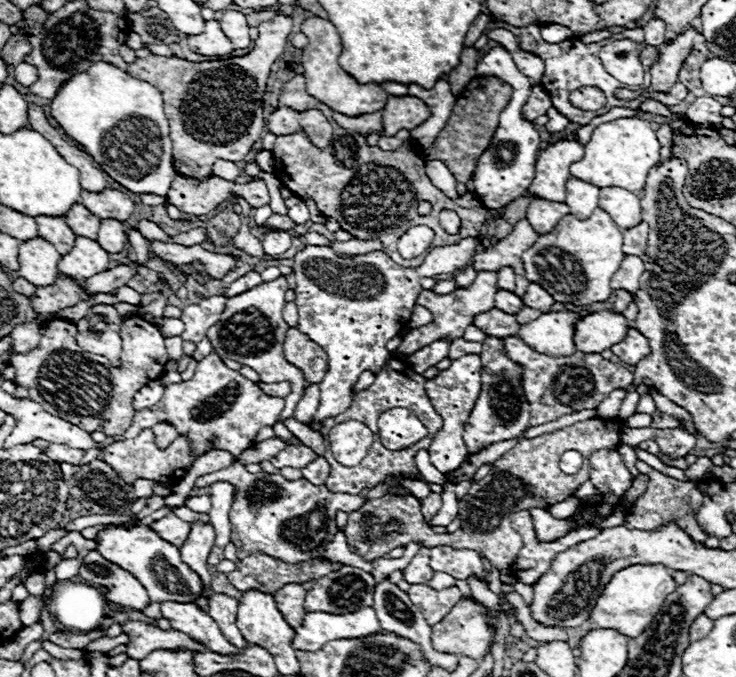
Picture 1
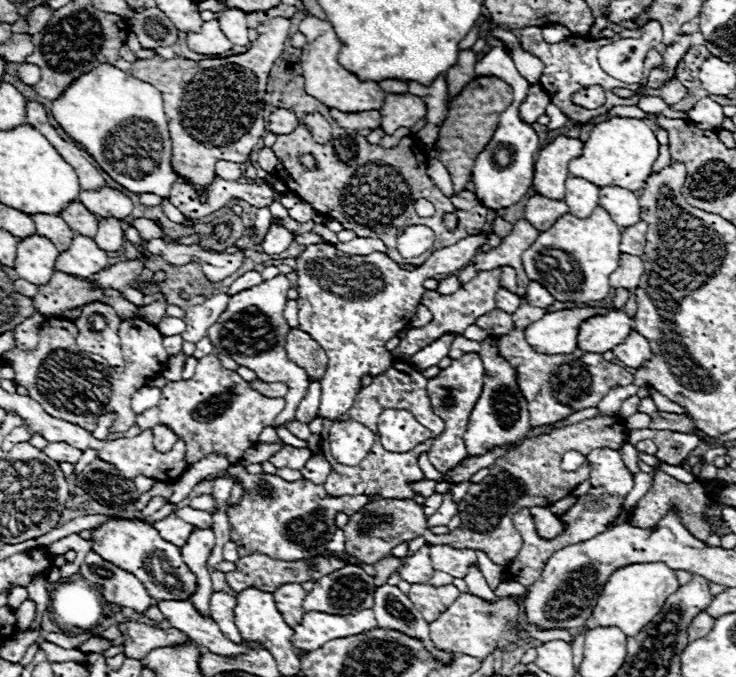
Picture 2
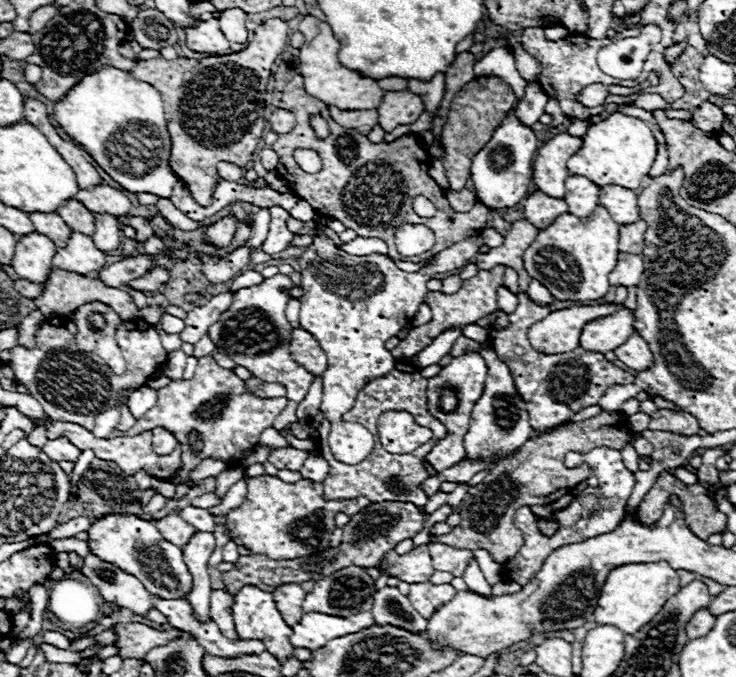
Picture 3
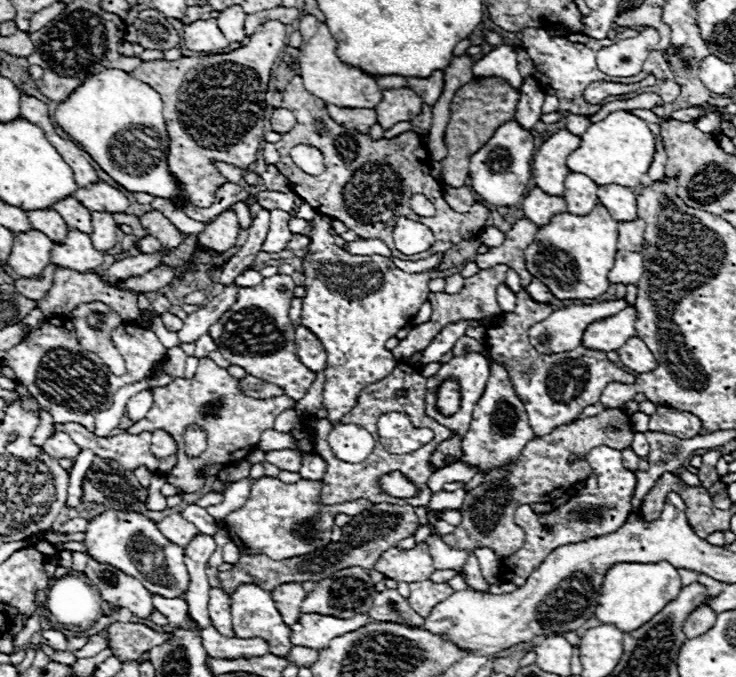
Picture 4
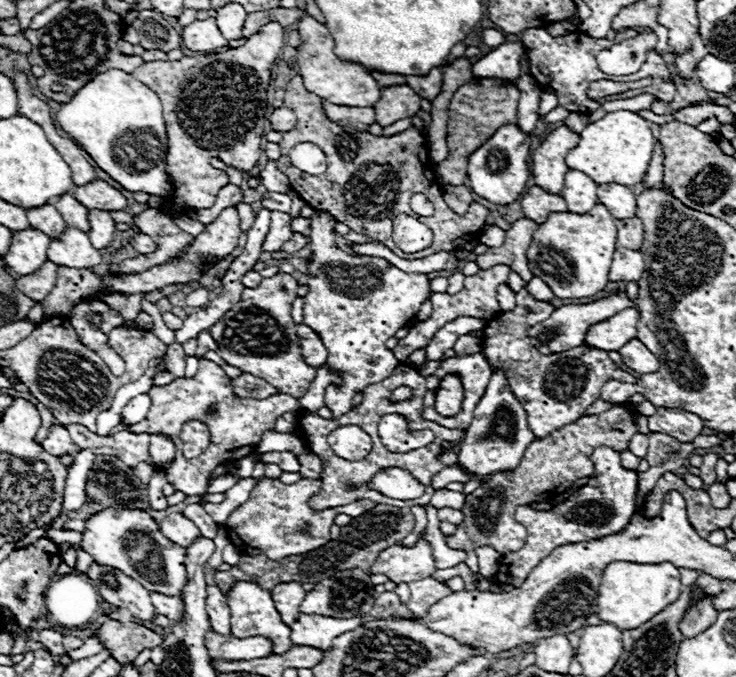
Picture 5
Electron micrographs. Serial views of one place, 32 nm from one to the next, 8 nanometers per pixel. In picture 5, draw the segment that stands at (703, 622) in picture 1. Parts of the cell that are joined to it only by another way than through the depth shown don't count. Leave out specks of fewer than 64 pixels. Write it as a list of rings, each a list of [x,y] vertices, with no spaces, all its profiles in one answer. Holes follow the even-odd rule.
[[[704,594],[698,602],[694,602],[694,604],[686,610],[684,618],[682,618],[680,624],[678,624],[678,630],[684,632],[686,638],[700,634],[704,628],[708,628],[708,626],[716,620],[718,610],[714,608],[714,602],[712,602],[712,600],[714,600],[714,596]]]

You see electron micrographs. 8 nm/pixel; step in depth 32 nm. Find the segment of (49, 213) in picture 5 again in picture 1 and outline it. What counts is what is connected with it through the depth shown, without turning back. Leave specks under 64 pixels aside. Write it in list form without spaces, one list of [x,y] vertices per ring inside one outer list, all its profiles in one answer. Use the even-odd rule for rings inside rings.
[[[36,216],[34,220],[38,224],[38,234],[44,236],[48,242],[52,242],[60,254],[72,250],[76,234],[68,228],[68,224],[62,218],[58,218],[58,216]]]

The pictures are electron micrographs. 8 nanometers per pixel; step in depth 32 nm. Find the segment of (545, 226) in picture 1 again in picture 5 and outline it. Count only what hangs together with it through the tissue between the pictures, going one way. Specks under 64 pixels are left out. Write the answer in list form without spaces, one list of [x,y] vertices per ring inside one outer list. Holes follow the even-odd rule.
[[[530,186],[522,194],[520,204],[522,204],[526,218],[534,220],[536,224],[542,224],[550,212],[564,212],[566,210],[566,202],[560,194],[548,194],[540,186]]]

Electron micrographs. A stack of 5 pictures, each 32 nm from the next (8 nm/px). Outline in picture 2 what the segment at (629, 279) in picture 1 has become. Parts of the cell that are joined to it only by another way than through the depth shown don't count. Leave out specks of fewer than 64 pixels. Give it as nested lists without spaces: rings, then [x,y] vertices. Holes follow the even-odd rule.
[[[620,254],[620,264],[610,276],[612,288],[636,288],[640,282],[640,276],[644,272],[644,262],[640,256],[634,254]]]

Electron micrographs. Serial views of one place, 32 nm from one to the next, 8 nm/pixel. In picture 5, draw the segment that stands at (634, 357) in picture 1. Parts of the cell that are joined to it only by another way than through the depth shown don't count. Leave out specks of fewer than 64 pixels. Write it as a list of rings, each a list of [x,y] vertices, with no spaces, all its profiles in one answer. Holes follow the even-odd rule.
[[[638,338],[624,344],[624,348],[620,348],[618,352],[622,354],[624,364],[638,374],[650,374],[660,368],[660,362],[656,360],[656,356]]]

